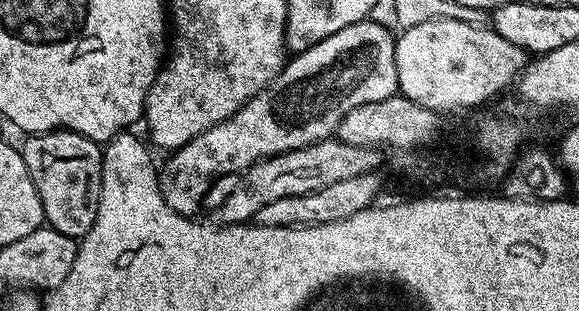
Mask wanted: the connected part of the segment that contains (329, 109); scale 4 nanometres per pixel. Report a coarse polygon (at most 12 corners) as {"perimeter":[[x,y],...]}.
{"perimeter":[[368,18],[161,164],[194,217],[222,176],[334,137],[399,92],[394,31]]}

